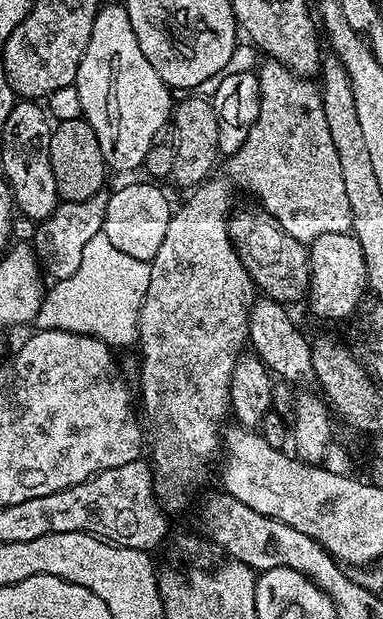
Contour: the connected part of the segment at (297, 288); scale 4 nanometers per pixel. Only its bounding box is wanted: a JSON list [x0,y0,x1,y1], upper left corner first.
[228,207,312,302]

